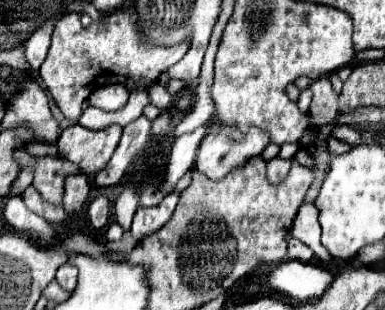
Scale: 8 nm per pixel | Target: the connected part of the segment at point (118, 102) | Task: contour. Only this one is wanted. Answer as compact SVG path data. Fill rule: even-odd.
M113 84L113 86L97 88L89 98L89 106L109 112L109 110L121 110L127 104L127 100L129 100L129 92L125 90L125 86Z

